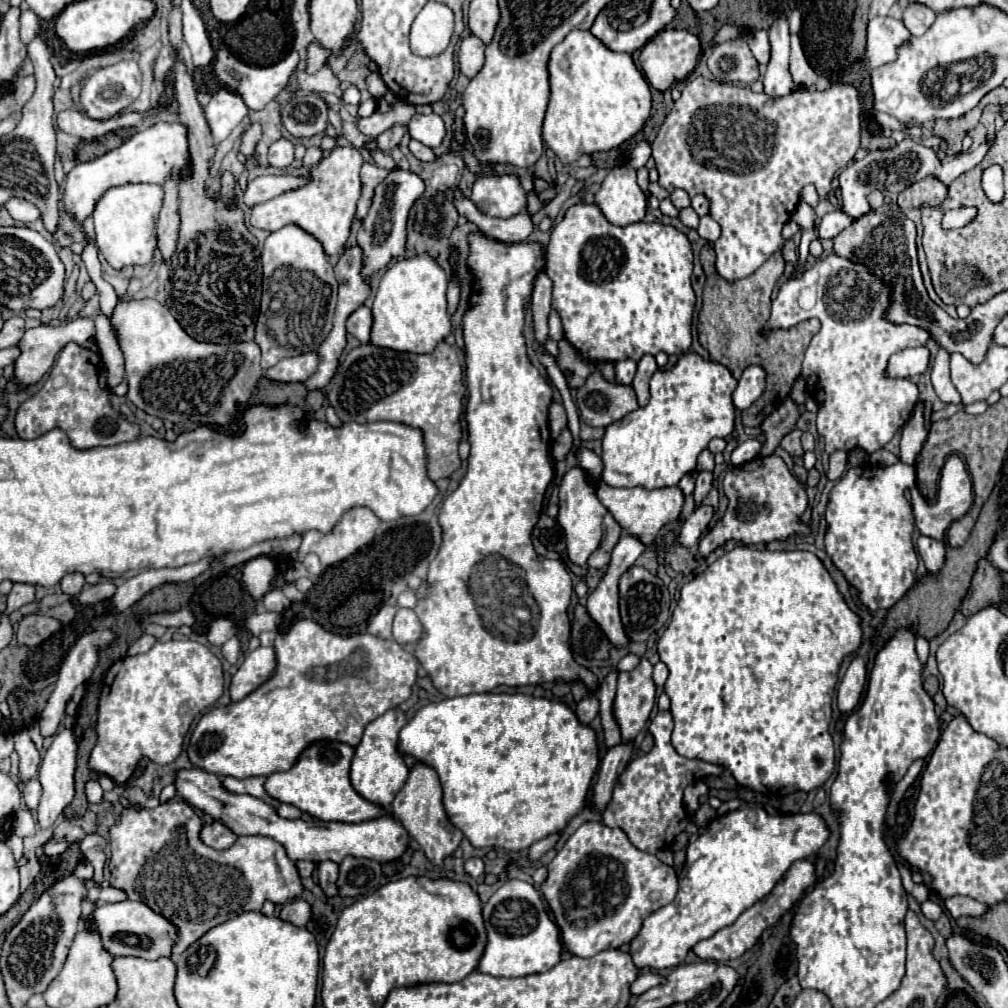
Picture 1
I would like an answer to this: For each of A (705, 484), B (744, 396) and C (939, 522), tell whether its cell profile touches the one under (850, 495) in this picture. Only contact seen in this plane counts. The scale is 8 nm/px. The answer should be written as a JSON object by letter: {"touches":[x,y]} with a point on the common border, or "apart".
{"A":"apart","B":"apart","C":{"touches":[912,513]}}

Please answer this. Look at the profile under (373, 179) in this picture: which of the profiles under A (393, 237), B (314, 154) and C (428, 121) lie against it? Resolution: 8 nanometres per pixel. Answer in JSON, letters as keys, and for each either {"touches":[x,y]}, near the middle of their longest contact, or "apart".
{"A":{"touches":[374,193]},"B":"apart","C":"apart"}

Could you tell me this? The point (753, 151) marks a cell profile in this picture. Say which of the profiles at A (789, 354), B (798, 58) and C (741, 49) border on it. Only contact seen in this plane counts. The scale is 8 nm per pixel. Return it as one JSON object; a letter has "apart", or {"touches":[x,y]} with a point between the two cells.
{"A":{"touches":[741,278]},"B":{"touches":[805,87]},"C":{"touches":[716,81]}}

